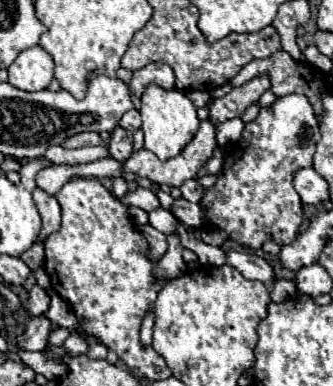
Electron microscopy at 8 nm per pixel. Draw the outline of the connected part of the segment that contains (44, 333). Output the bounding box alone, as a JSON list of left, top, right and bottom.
[16,316,52,352]

